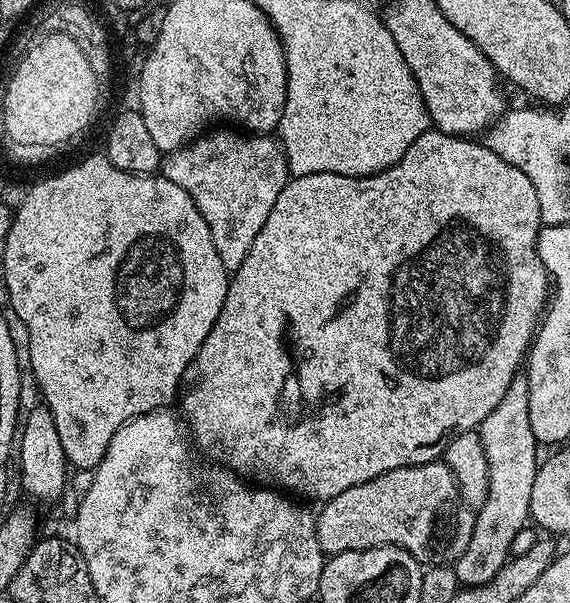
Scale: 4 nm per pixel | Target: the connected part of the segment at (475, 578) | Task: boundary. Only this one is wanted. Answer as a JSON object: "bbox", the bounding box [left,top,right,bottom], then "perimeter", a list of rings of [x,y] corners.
{"bbox":[452,373,540,587],"perimeter":[[[524,373],[515,375],[500,404],[484,419],[478,432],[489,463],[488,497],[484,497],[484,505],[477,508],[468,549],[452,564],[459,584],[467,587],[492,581],[492,577],[500,573],[506,560],[511,558],[516,533],[531,522],[532,484],[540,455],[536,453],[538,444],[528,416],[528,381]]]}

